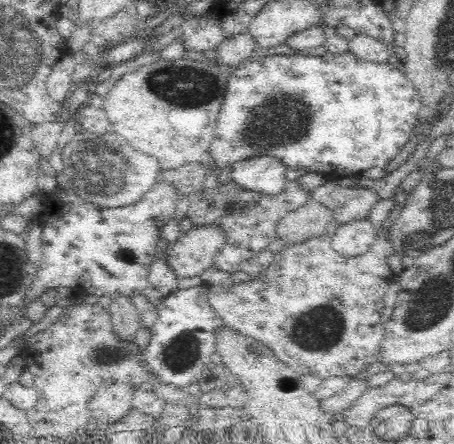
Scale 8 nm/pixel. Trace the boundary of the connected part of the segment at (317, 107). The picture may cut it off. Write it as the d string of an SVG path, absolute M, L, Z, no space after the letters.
M350 50L341 54L326 52L322 56L300 55L300 54L274 54L260 57L258 60L243 62L228 74L227 91L220 109L218 121L216 121L215 135L212 140L210 151L206 157L211 155L219 167L232 165L241 159L246 159L258 154L276 156L289 168L308 167L309 172L323 174L326 179L340 179L356 174L363 174L369 167L378 166L383 168L402 149L417 123L417 113L420 109L420 98L412 84L400 70L398 61L387 63L372 63L356 57Z

